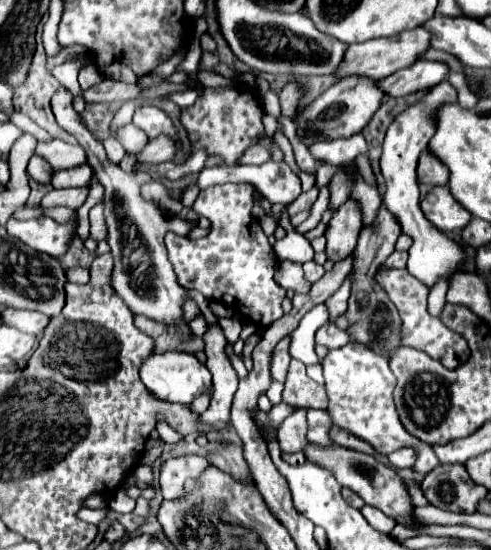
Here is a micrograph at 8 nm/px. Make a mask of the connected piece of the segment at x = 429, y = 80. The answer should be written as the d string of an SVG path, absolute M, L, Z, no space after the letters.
M419 60L413 66L399 70L397 74L391 74L389 78L377 82L377 88L387 96L407 96L411 92L429 90L431 86L445 80L447 74L449 68L443 66L443 62Z

